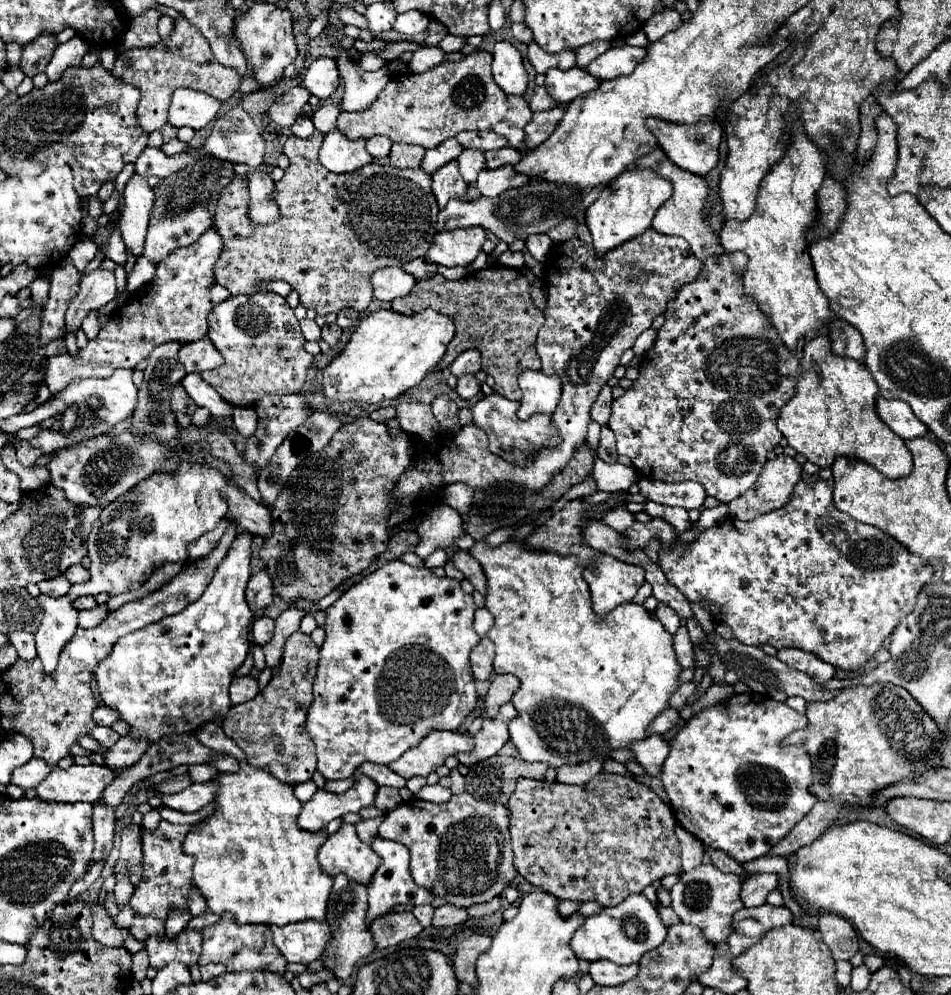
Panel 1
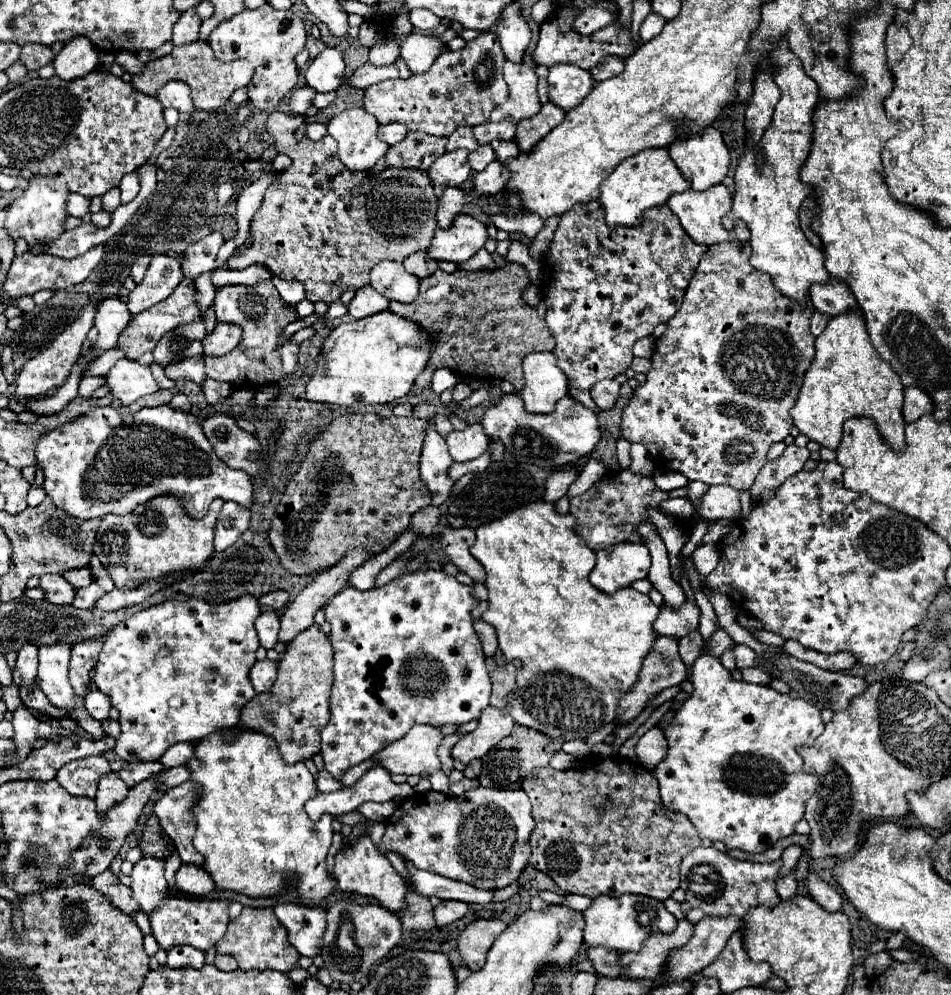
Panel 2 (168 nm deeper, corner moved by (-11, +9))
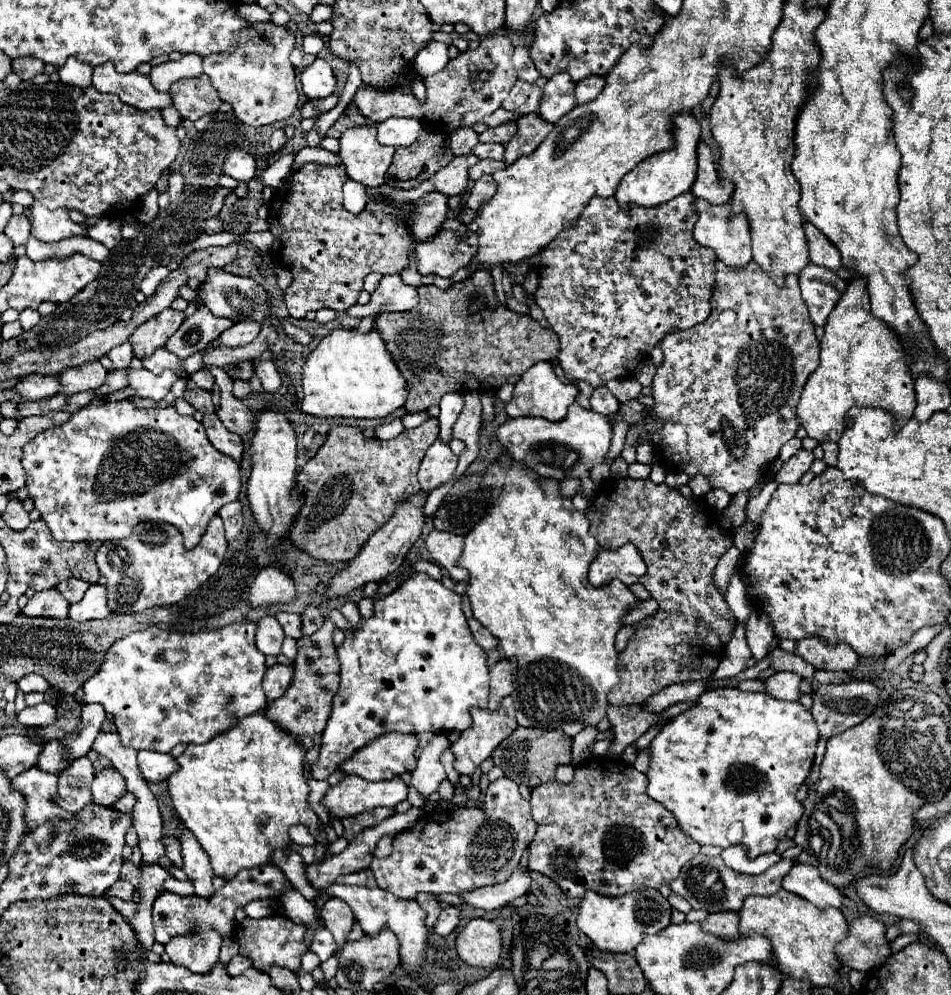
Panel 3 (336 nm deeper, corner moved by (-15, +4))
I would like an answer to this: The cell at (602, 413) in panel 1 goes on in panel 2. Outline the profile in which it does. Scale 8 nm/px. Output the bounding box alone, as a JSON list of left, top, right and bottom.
[591,380,619,410]

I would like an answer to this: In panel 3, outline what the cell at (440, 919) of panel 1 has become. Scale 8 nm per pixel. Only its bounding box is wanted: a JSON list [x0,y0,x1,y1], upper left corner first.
[433,907,461,935]

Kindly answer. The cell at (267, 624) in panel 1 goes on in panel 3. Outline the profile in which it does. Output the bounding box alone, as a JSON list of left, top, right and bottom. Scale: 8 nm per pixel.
[257,617,285,655]

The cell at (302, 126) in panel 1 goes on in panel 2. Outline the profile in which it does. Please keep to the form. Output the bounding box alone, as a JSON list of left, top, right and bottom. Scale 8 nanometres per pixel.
[307,122,327,140]

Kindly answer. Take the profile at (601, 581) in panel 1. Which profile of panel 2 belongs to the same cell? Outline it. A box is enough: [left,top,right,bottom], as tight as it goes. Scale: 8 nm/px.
[589,542,651,594]

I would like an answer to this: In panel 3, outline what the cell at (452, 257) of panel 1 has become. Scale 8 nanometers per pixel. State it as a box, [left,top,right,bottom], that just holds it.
[415,219,479,277]

